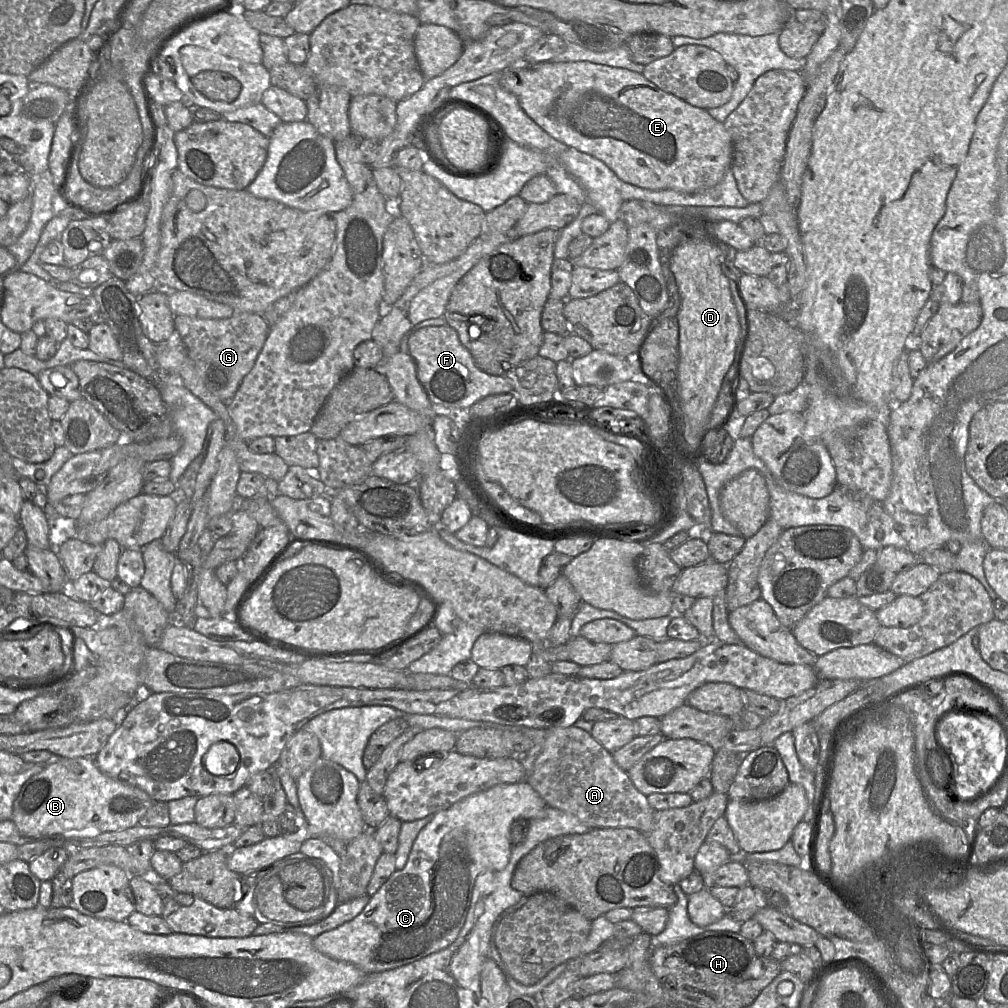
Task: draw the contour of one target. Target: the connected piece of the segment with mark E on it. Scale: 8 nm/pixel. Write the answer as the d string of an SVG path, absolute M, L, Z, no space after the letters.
M588 61L544 62L535 65L513 64L500 73L501 87L514 94L527 116L555 140L604 162L622 181L649 190L671 189L684 193L701 193L719 184L732 164L732 142L723 123L715 120L706 109L690 105L673 94L665 92L647 80L642 73L595 64Z

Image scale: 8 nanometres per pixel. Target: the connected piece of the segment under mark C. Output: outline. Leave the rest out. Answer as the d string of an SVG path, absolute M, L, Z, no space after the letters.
M525 779L517 783L495 785L436 813L417 835L405 867L390 876L353 920L315 937L315 949L372 974L410 964L448 947L456 940L465 924L478 874L486 870L502 870L508 864L512 848L512 822L520 818L530 820L543 817L546 807L544 799Z

